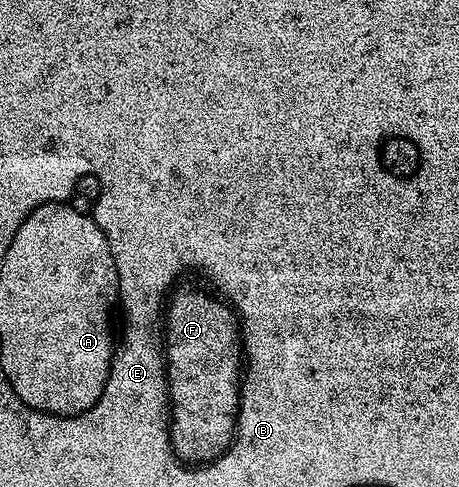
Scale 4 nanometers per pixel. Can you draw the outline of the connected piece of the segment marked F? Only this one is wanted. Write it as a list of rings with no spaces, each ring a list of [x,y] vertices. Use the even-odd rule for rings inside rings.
[[[185,267],[173,275],[172,279],[156,292],[161,298],[157,303],[157,347],[161,347],[161,383],[165,383],[171,396],[171,438],[173,441],[173,454],[186,465],[204,465],[212,463],[229,450],[229,444],[235,438],[237,425],[237,408],[239,406],[239,384],[243,378],[243,348],[241,345],[241,329],[239,320],[232,307],[221,298],[218,293],[216,280],[197,267]]]

